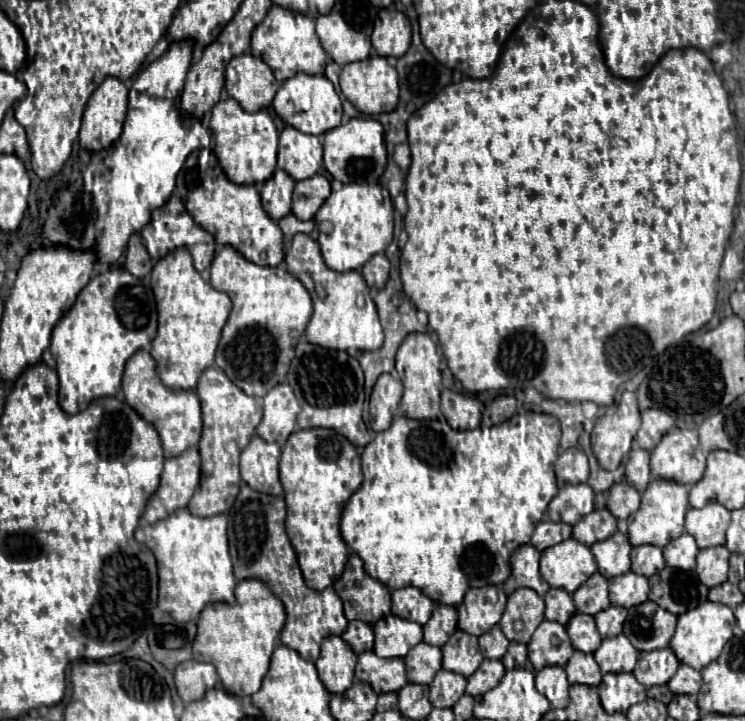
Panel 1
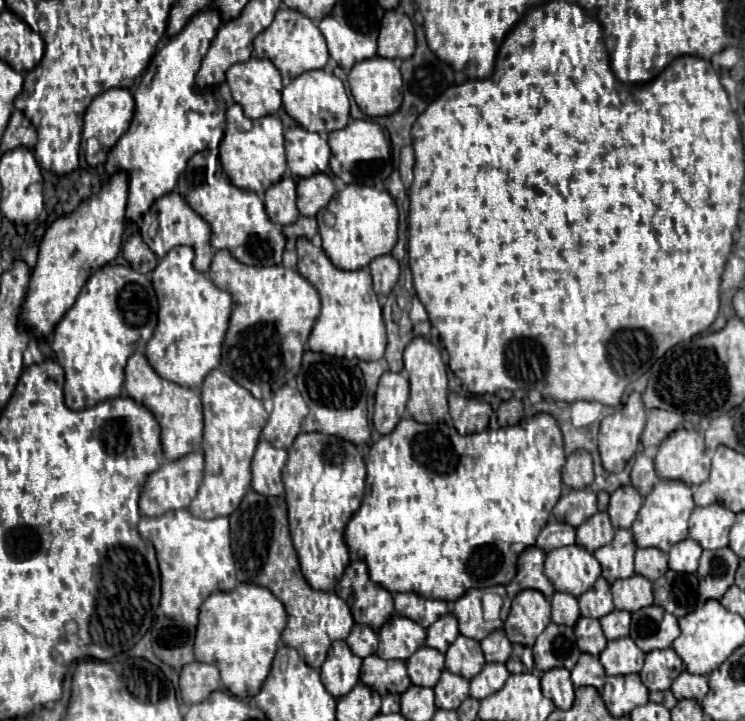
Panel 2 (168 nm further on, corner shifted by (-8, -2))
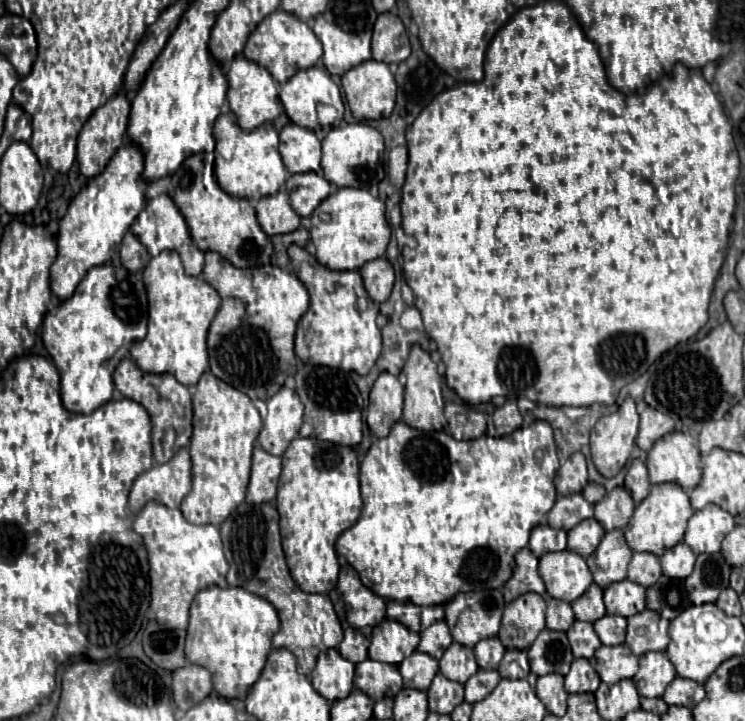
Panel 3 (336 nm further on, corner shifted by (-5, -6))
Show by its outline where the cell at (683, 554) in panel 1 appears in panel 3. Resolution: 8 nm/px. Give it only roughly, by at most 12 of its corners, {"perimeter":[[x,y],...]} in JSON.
{"perimeter":[[684,542],[660,556],[662,574],[688,578],[696,554]]}

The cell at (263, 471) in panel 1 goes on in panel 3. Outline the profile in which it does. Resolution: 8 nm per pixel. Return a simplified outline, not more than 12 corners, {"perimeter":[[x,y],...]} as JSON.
{"perimeter":[[254,448],[250,504],[276,498],[282,458]]}

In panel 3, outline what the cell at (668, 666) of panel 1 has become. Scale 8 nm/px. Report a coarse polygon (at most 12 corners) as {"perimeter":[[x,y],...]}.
{"perimeter":[[666,652],[640,656],[632,680],[640,696],[658,698],[676,670]]}

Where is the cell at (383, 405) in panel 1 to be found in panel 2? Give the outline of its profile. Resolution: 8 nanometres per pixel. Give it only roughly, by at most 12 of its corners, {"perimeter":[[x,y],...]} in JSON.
{"perimeter":[[385,372],[375,394],[373,426],[389,434],[405,414],[409,380]]}

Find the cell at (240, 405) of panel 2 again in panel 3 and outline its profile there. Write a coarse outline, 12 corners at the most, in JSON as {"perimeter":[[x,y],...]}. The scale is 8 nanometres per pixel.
{"perimeter":[[202,374],[194,392],[190,524],[244,502],[262,418]]}

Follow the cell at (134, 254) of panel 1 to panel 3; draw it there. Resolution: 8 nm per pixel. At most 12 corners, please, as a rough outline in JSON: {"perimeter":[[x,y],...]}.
{"perimeter":[[128,232],[120,246],[122,266],[142,272],[150,260],[144,244]]}

